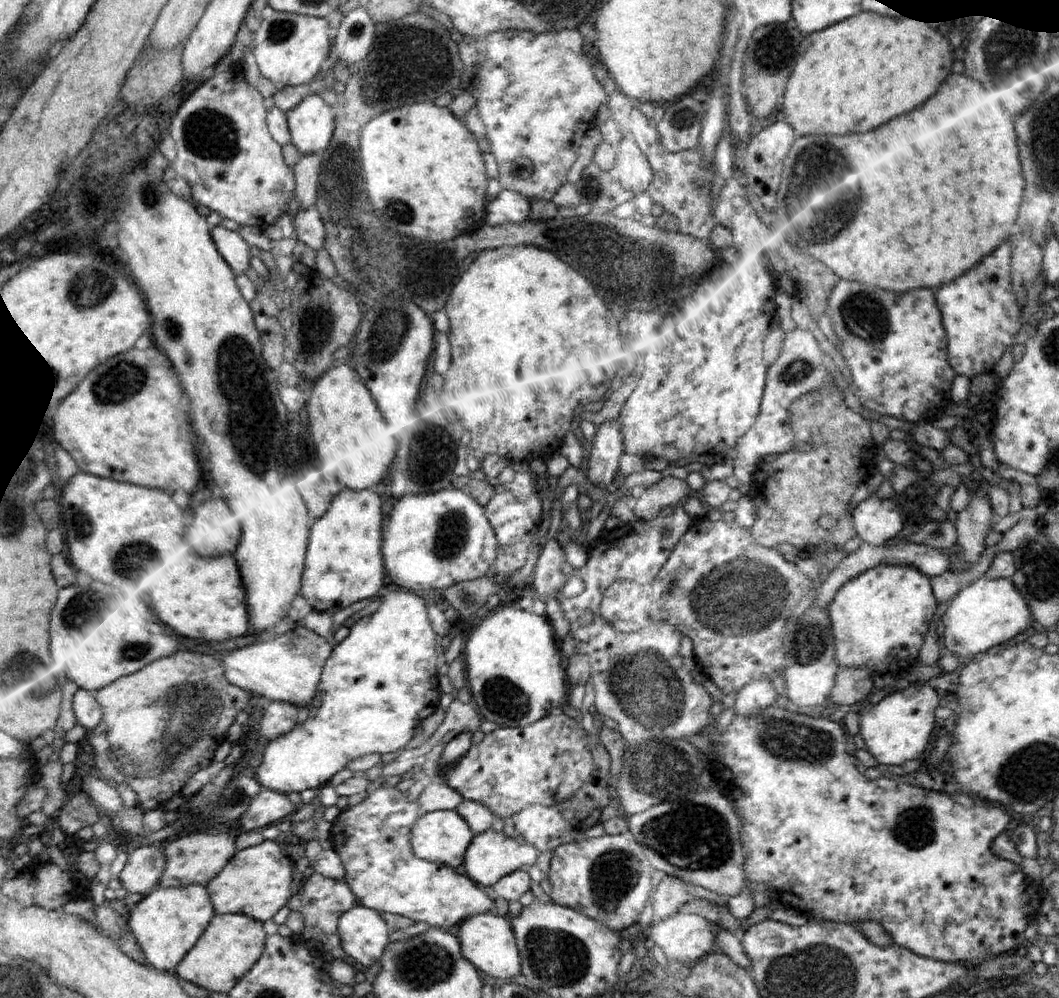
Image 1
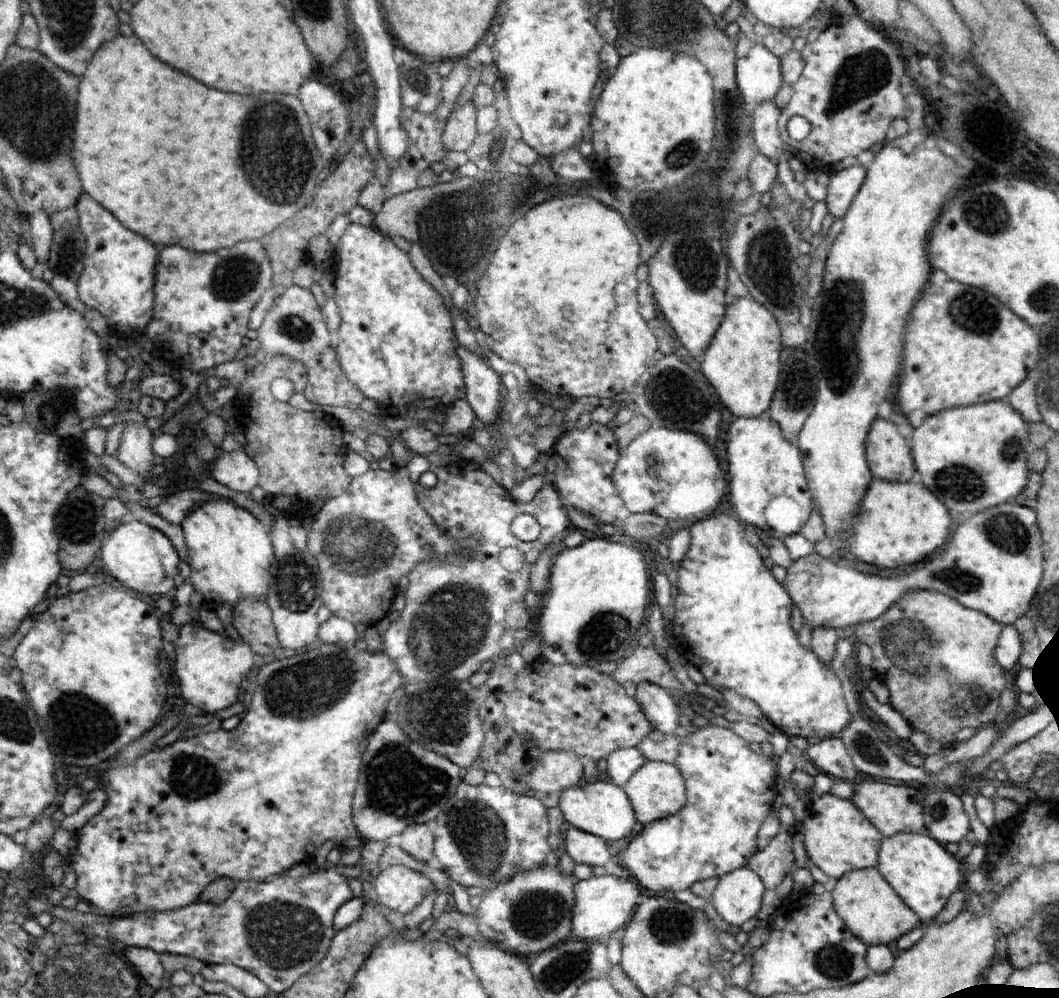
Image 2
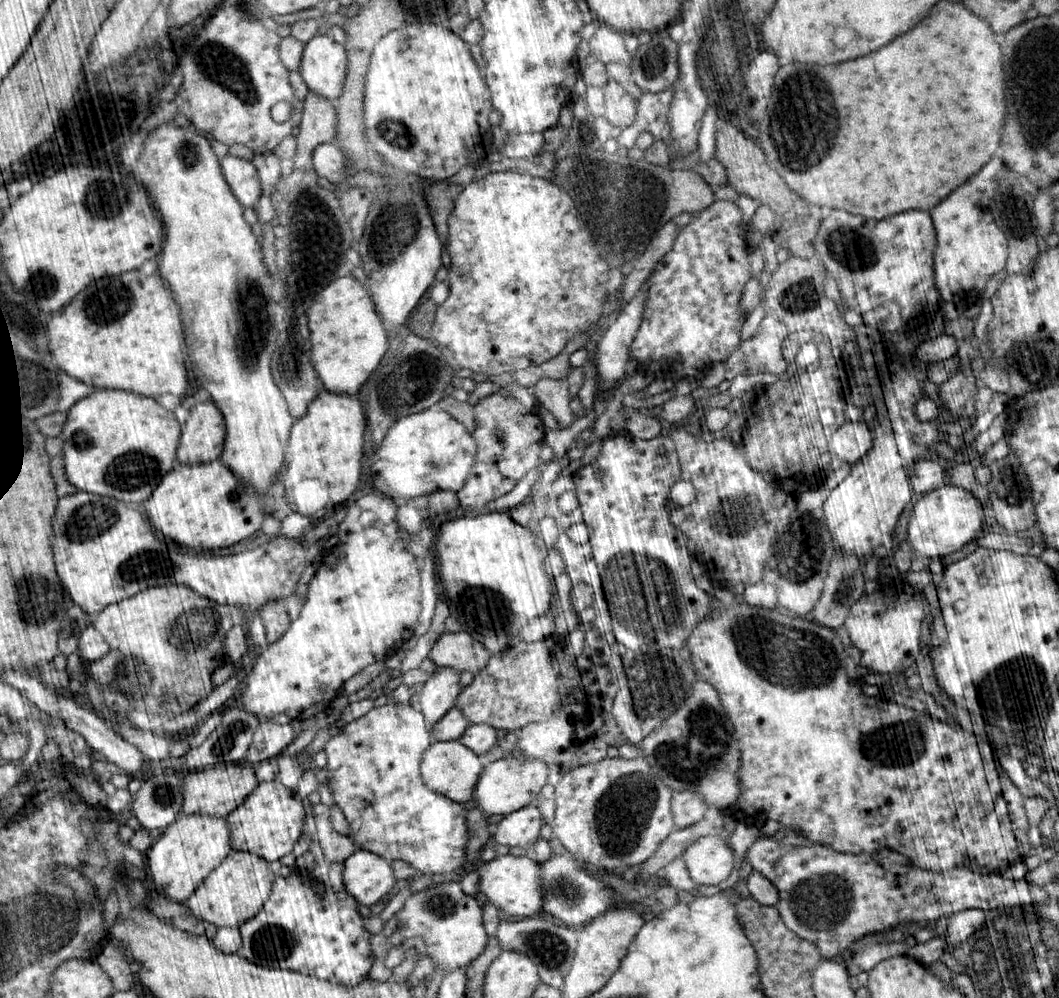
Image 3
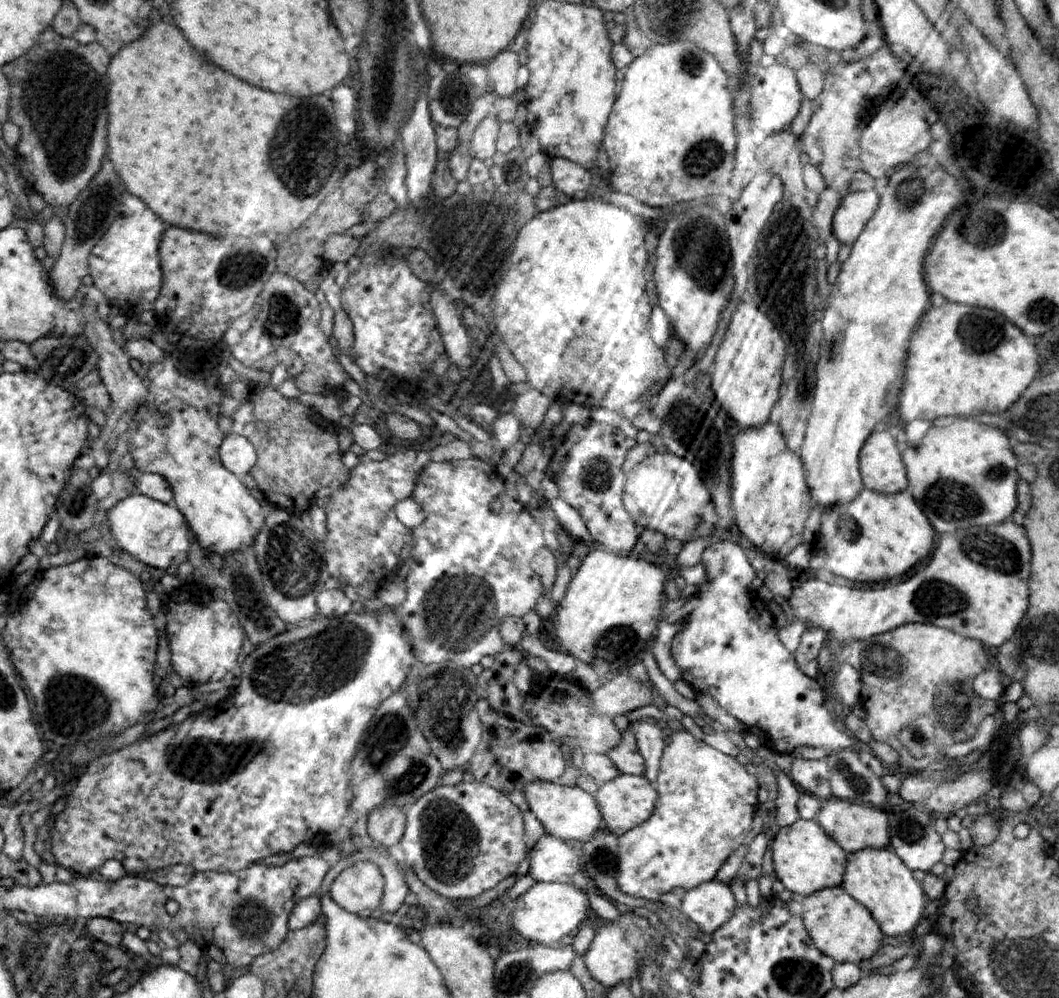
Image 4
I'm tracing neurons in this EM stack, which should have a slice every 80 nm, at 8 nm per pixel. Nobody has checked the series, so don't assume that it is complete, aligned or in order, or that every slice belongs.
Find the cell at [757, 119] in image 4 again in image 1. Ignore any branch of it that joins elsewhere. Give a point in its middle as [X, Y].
[310, 125]

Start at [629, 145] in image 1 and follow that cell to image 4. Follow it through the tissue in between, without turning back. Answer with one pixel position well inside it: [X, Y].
[482, 140]

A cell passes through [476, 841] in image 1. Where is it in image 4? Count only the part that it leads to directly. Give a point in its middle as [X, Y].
[567, 813]

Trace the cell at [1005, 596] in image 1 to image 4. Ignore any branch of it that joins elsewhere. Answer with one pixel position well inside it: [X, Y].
[155, 533]

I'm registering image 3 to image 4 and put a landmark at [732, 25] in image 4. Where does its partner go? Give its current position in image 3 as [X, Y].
[367, 1]

